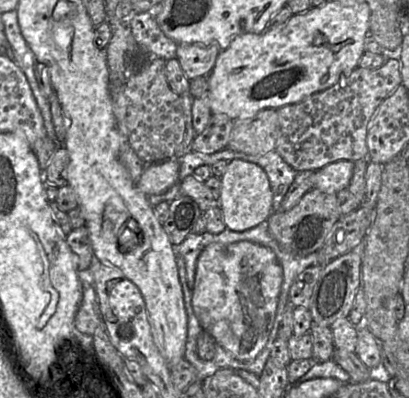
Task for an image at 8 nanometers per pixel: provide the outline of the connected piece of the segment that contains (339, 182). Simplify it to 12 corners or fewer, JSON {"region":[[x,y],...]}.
{"region":[[354,161],[314,172],[313,187],[337,194],[348,188]]}

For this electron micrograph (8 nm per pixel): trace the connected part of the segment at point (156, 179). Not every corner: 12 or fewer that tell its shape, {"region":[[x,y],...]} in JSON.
{"region":[[176,158],[151,163],[136,186],[160,195],[179,179]]}

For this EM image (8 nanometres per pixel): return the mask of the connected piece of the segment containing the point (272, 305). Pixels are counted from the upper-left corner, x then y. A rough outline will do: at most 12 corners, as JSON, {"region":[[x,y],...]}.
{"region":[[250,241],[209,244],[192,290],[203,330],[251,361],[282,268]]}

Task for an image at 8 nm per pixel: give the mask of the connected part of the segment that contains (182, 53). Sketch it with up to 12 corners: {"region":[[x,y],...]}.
{"region":[[177,44],[176,59],[189,80],[208,76],[216,44]]}

